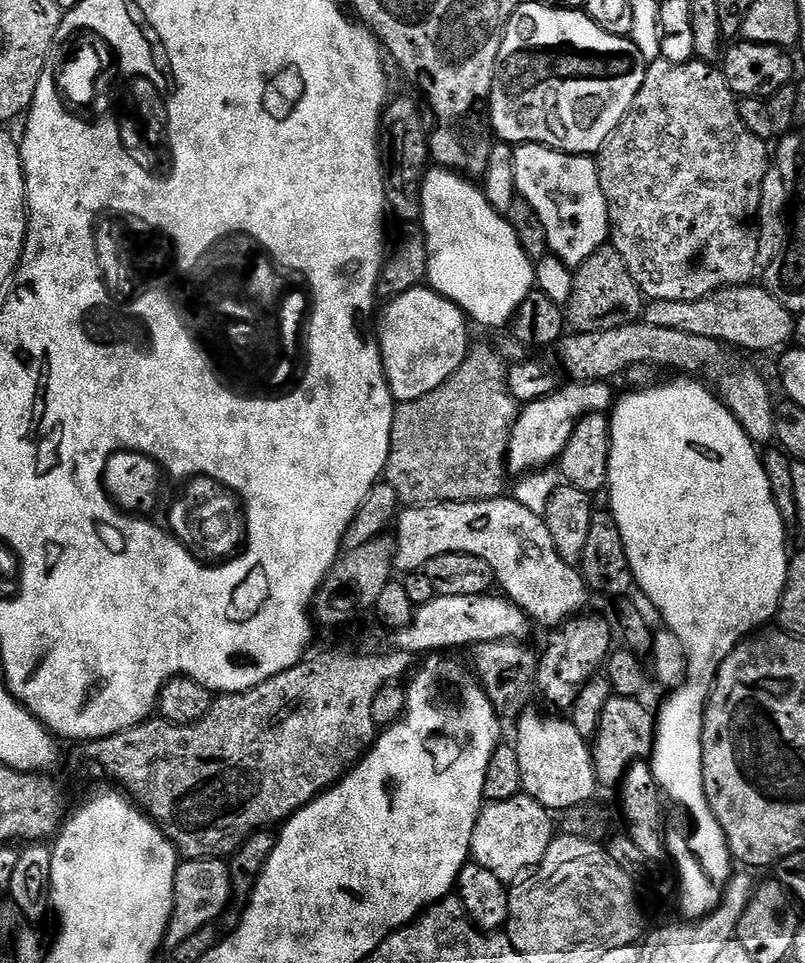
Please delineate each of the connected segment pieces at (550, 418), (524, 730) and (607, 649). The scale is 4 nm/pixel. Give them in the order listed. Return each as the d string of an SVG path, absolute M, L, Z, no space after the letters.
M578 380L561 383L546 398L523 405L508 430L508 459L506 468L513 477L519 478L533 470L543 470L555 465L560 459L570 434L592 412L607 413L613 407L612 384L603 380Z
M525 710L521 713L519 720L515 721L516 740L514 747L518 754L518 767L522 770L522 789L527 795L530 795L538 801L544 808L551 810L556 814L563 814L570 808L579 808L587 805L588 800L595 792L598 792L596 782L596 771L592 761L592 749L589 741L574 730L571 719L564 718L559 720L559 715L548 714L552 716L543 716L540 712L531 712Z
M581 614L573 616L565 624L551 633L548 645L538 656L536 665L535 691L546 703L549 709L571 709L574 698L578 698L578 690L581 684L585 684L592 676L597 675L603 669L604 662L614 650L614 628L611 623L607 624L600 616L588 616Z

